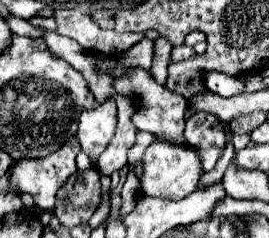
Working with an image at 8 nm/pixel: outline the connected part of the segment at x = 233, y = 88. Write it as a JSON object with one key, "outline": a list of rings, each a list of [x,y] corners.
{"outline":[[[207,73],[205,75],[205,85],[209,91],[221,95],[221,97],[233,97],[245,91],[243,79],[233,77],[233,75],[223,75],[223,73]]]}

